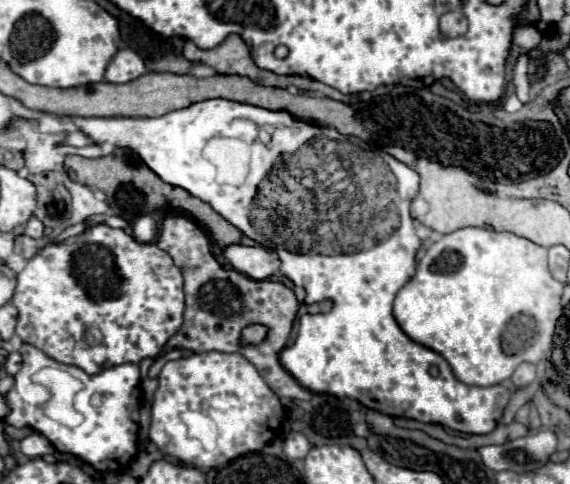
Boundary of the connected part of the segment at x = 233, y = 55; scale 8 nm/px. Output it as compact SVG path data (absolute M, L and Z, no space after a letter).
M229 35L221 45L213 47L213 49L199 49L193 41L185 41L185 47L183 47L183 55L185 59L189 61L199 61L199 63L205 63L209 67L213 67L217 73L227 73L227 75L245 75L249 77L251 81L259 83L259 85L271 85L271 87L297 87L297 89L313 89L313 91L323 91L327 97L333 97L335 101L343 101L343 103L351 103L351 97L349 95L343 95L341 91L337 89L331 89L319 81L313 81L309 77L297 77L297 75L277 75L277 73L271 73L271 71L265 71L265 69L259 69L251 55L249 55L249 47L245 45L245 41L241 39L241 35Z

